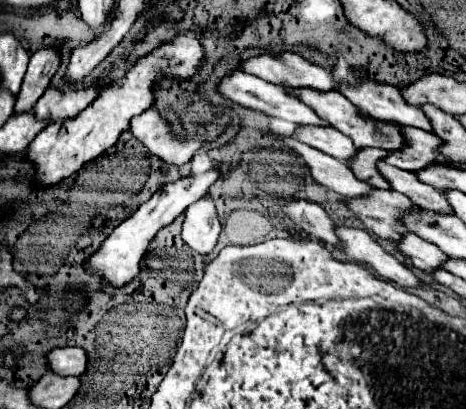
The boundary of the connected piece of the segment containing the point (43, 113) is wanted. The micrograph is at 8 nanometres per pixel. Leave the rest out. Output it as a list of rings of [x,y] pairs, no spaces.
[[[97,86],[81,90],[47,90],[33,106],[33,112],[37,114],[37,120],[45,120],[47,124],[63,122],[85,110],[93,98],[97,98]]]

